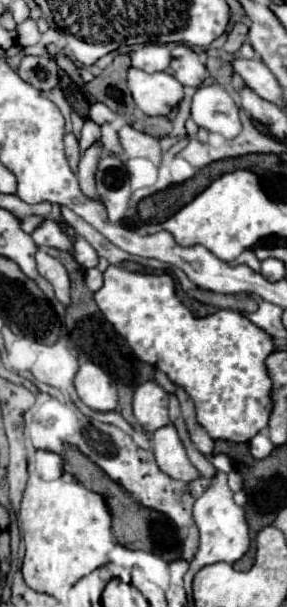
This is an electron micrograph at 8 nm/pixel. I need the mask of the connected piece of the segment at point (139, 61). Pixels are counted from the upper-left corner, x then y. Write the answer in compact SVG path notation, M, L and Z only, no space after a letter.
M143 45L131 53L131 67L137 67L147 73L165 71L169 67L169 61L171 55L165 45Z

